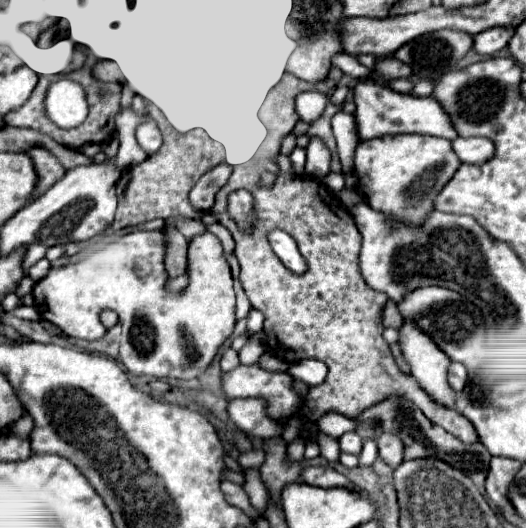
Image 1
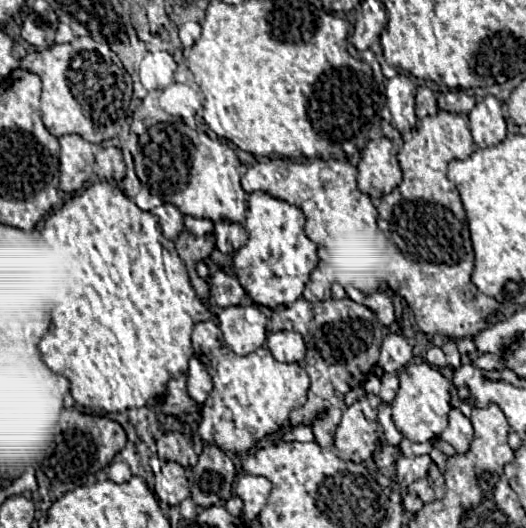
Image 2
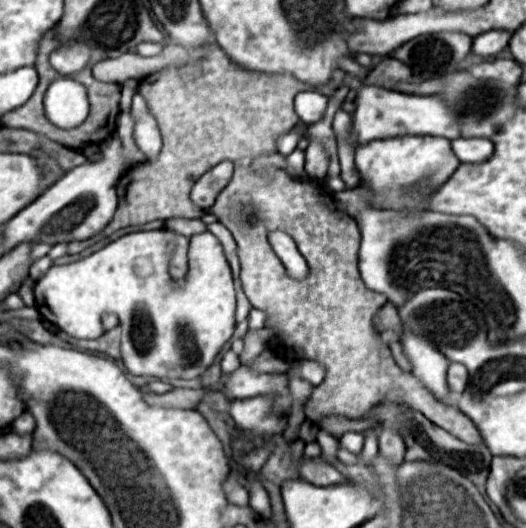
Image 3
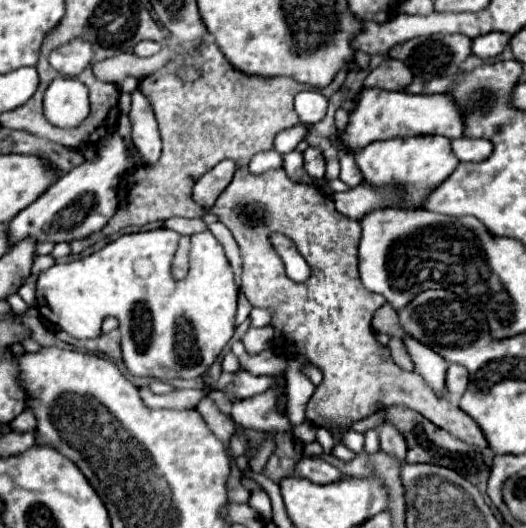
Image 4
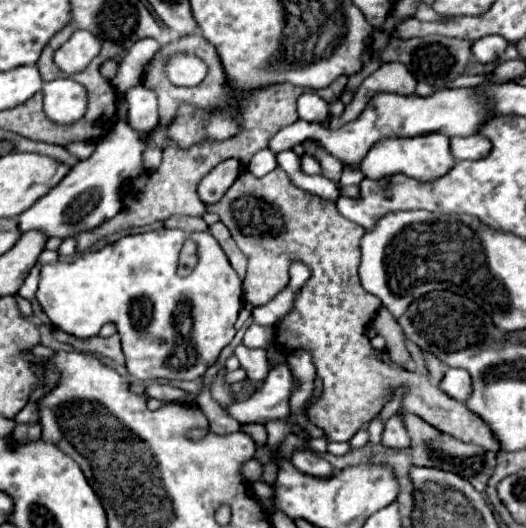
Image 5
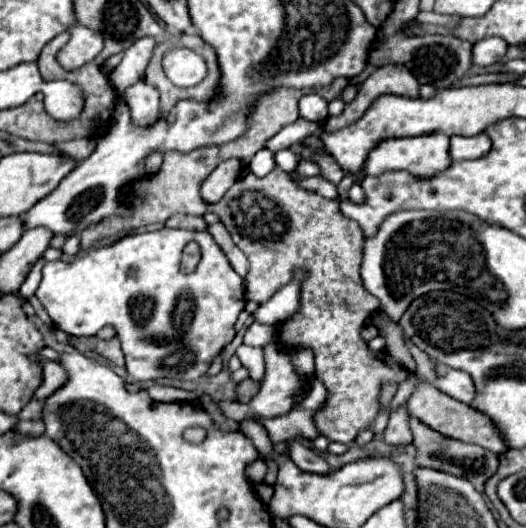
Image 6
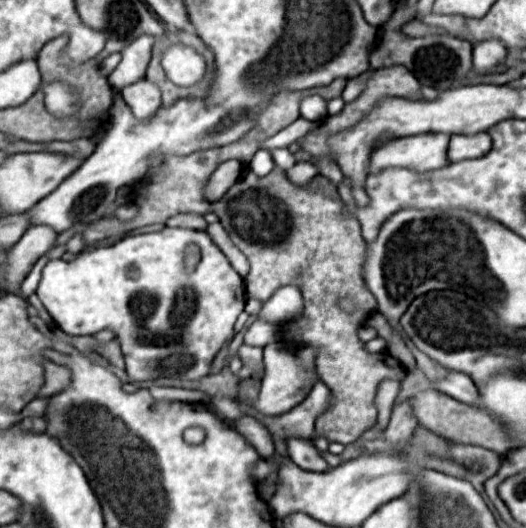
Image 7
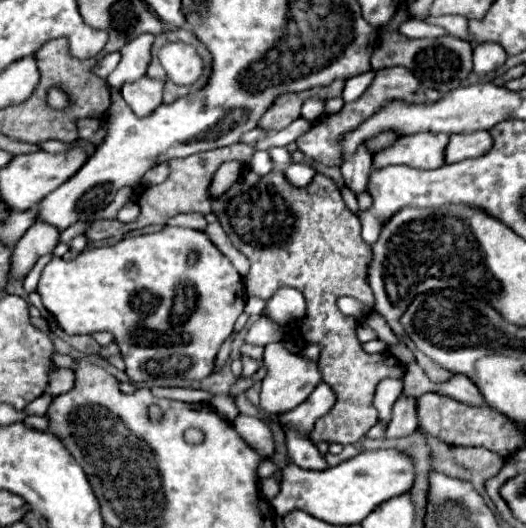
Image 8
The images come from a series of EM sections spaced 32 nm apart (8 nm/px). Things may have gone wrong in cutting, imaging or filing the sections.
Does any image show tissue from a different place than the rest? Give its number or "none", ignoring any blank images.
2

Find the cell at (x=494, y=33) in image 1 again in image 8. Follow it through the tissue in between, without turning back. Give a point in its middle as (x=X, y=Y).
(x=486, y=57)

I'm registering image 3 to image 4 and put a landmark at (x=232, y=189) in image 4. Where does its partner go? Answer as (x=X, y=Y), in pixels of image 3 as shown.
(x=232, y=189)

